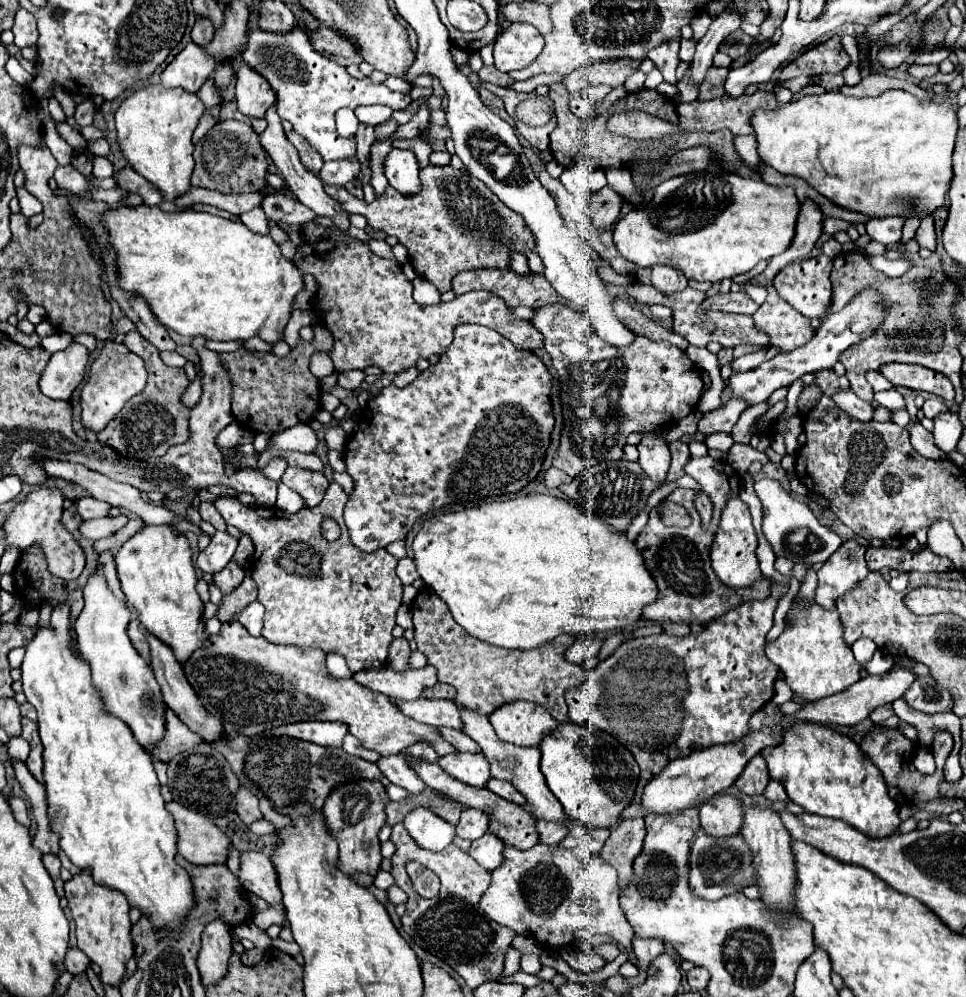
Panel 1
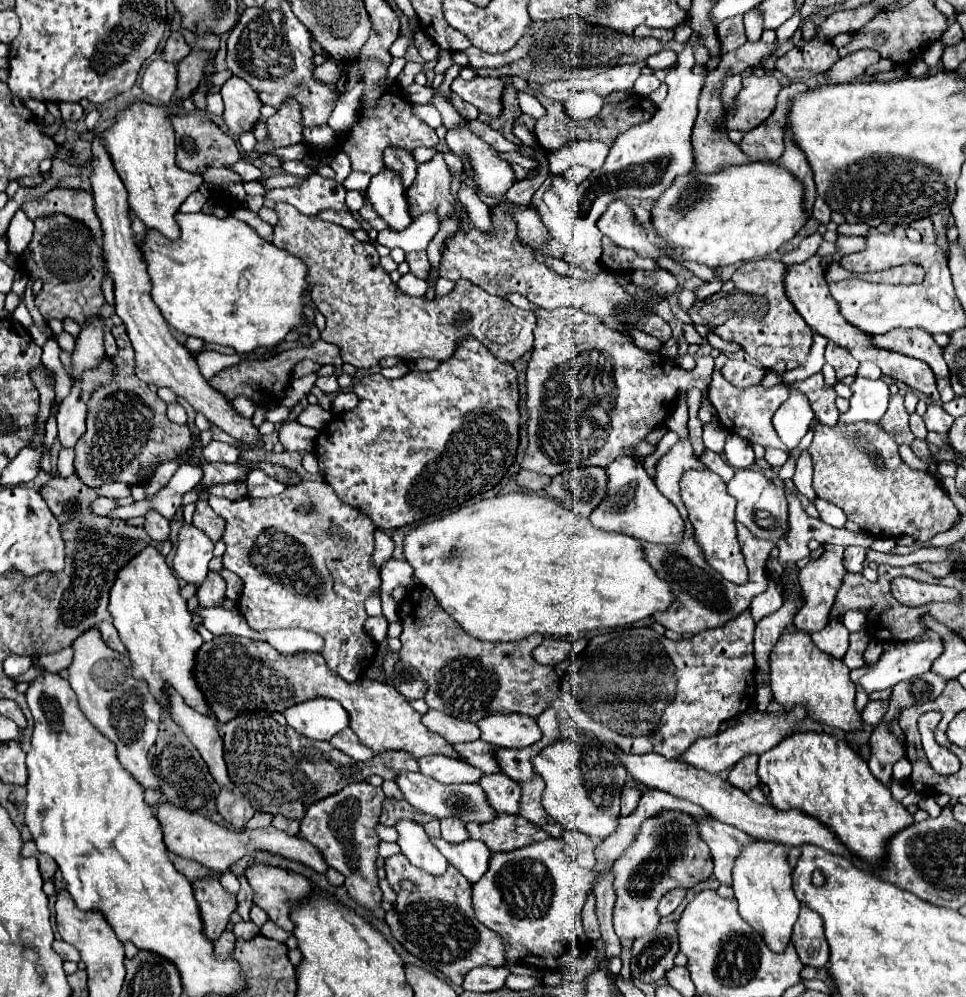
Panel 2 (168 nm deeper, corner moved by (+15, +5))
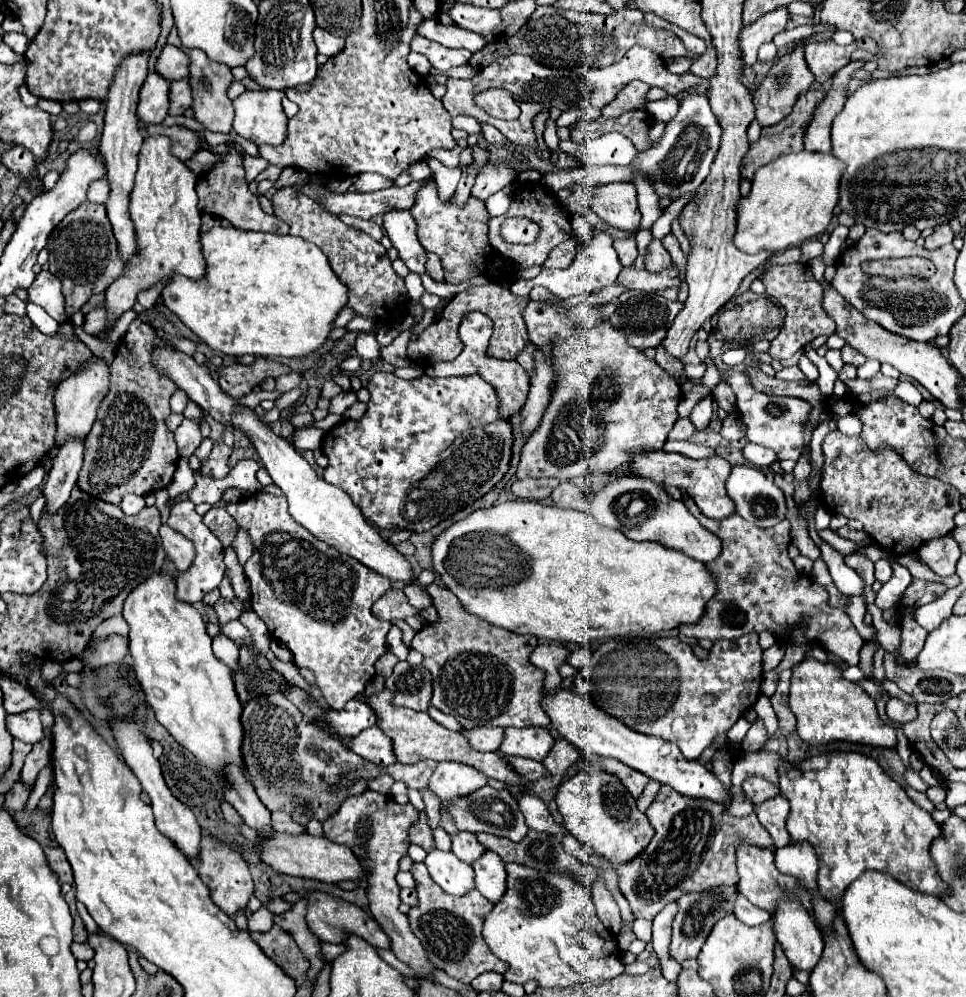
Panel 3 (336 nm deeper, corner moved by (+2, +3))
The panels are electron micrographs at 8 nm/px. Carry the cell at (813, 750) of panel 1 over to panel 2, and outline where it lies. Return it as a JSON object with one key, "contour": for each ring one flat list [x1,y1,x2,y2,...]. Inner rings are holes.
{"contour":[[797,732,789,738,785,738,783,742,779,742,779,746,775,746,773,750,759,756,757,774,759,774,761,782,765,786,769,786,769,800,775,808,779,808,779,810,799,808,801,812,815,816,825,826,829,826,835,832,835,836,845,846,849,846,849,850,853,854,857,854,859,858,865,858,865,862,871,866,877,866,883,860,885,842,897,830,903,830,913,824,913,816,897,800,893,800,891,792,869,772,867,762,859,754,855,754,847,746,847,742,837,740,831,734]]}

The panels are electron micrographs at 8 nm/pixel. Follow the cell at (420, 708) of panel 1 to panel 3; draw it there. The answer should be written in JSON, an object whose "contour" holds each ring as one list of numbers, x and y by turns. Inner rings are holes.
{"contour":[[490,726,472,728,466,732,466,738,470,746,478,752,496,752,504,738,504,728,490,728]]}

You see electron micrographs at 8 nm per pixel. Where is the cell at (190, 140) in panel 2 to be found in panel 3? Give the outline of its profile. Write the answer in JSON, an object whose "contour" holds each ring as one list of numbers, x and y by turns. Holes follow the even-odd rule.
{"contour":[[156,124,156,126,148,126,144,132,144,140,148,136,168,136,172,140,172,154,176,158,180,158,182,162,186,162,190,156,194,156,194,152,200,148,200,140,192,130,186,130,184,126,164,126,164,124]]}

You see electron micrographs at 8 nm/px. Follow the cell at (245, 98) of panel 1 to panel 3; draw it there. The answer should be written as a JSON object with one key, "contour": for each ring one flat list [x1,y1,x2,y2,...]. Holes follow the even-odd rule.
{"contour":[[246,90,234,100,234,132,254,144,278,146,286,140,288,116,284,114,280,90]]}

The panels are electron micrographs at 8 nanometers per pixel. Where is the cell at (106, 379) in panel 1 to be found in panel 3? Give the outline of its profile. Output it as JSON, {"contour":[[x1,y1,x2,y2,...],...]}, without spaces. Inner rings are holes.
{"contour":[[72,440,70,444,62,446,62,452,58,452,58,456,54,458,52,470,48,472,46,484,42,488,42,494,46,498,44,512,52,514,66,504,72,488,76,486,78,472,82,468,82,458,84,458,82,440]]}

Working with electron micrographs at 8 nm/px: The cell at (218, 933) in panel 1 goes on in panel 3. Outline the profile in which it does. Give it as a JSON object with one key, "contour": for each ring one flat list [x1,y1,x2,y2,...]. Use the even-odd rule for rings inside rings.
{"contour":[[202,836,200,844,200,862,198,862,198,874,202,882,210,888,212,900,230,916,234,916,238,910,246,908,248,898,254,892,254,884,250,878,250,870,246,860,240,856,240,852,232,850,228,844,220,842,214,836]]}

